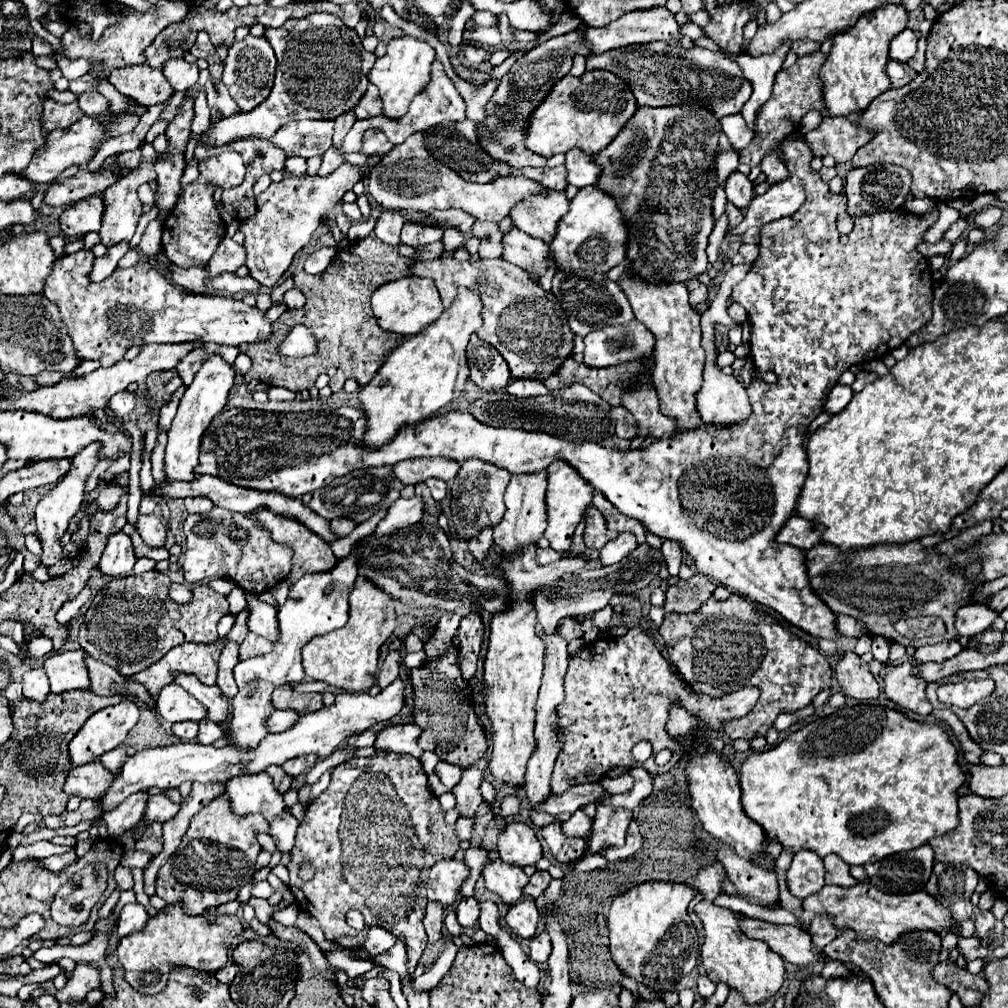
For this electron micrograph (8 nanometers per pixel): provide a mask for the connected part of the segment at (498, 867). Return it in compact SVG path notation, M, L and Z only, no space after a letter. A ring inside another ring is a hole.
M501 858L487 860L483 868L483 878L487 890L499 894L505 904L515 904L521 900L521 890L529 882L523 868L509 866Z

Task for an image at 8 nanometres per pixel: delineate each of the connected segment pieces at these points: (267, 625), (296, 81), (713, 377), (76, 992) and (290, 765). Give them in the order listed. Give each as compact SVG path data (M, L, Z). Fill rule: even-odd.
M247 594L249 604L249 630L267 640L277 640L277 608L265 602L259 602L257 596Z
M309 14L305 18L297 20L285 20L279 28L265 28L265 38L275 50L277 56L277 76L273 90L265 102L261 102L253 112L235 112L229 118L221 118L209 126L207 132L199 136L199 144L205 144L207 148L213 146L225 146L233 140L249 138L249 136L265 136L265 140L273 138L277 128L285 126L293 120L335 120L337 116L353 110L361 96L367 90L367 74L373 68L377 56L373 52L367 52L361 44L361 38L357 32L337 16L331 14Z
M737 264L737 266L731 266L725 276L723 276L723 282L721 282L721 288L715 296L715 300L711 302L709 310L703 312L701 316L701 328L703 328L703 340L701 340L701 346L705 350L705 370L703 370L703 386L701 390L697 392L697 412L701 414L701 420L705 424L735 424L735 422L743 422L749 418L751 414L751 406L749 406L749 398L747 398L747 392L745 392L745 386L743 382L739 382L733 374L725 374L719 364L717 364L717 344L715 344L715 320L723 320L727 318L727 306L729 306L729 298L731 298L731 288L743 280L745 272L751 270L751 264Z
M79 962L73 976L67 980L67 986L63 990L57 990L55 998L59 1002L83 1000L85 994L93 988L99 988L101 984L101 968L95 962Z
M297 756L297 760L287 760L287 762L283 764L283 770L285 770L291 778L297 778L297 776L307 774L315 764L317 764L317 756Z

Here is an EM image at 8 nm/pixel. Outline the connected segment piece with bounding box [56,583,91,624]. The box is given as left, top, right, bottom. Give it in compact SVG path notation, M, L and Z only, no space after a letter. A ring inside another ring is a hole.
M87 583L77 598L65 603L56 615L60 624L66 624L77 616L80 608L91 598L91 588Z

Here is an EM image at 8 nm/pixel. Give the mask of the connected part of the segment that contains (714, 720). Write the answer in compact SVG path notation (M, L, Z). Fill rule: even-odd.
M633 626L625 636L599 638L597 642L587 644L577 658L569 660L569 670L565 674L565 700L557 708L565 744L555 760L551 788L555 794L561 794L573 784L599 782L611 768L637 766L631 748L641 738L653 744L653 754L639 766L645 766L653 774L667 772L665 766L655 764L657 752L669 748L673 750L671 760L679 762L695 744L695 736L673 740L667 734L667 714L669 708L673 708L673 700L697 716L701 726L721 732L727 720L747 716L753 710L753 704L757 704L757 696L761 696L761 690L753 686L745 686L721 698L705 696L689 688L689 684L671 670L671 664L657 650L651 636L639 626Z

